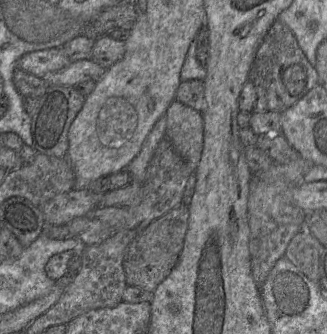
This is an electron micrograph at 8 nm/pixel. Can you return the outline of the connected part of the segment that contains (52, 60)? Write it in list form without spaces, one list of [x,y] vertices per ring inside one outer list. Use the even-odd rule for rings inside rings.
[[[62,47],[26,53],[18,60],[17,68],[40,78],[67,67],[71,61]]]

